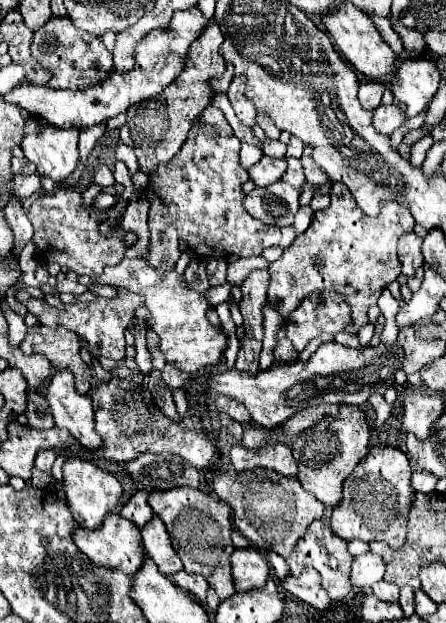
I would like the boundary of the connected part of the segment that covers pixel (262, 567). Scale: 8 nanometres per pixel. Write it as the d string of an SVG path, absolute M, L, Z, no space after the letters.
M256 548L234 550L230 556L230 564L232 564L232 580L236 592L256 590L264 586L268 580L270 566L262 556L262 552Z

